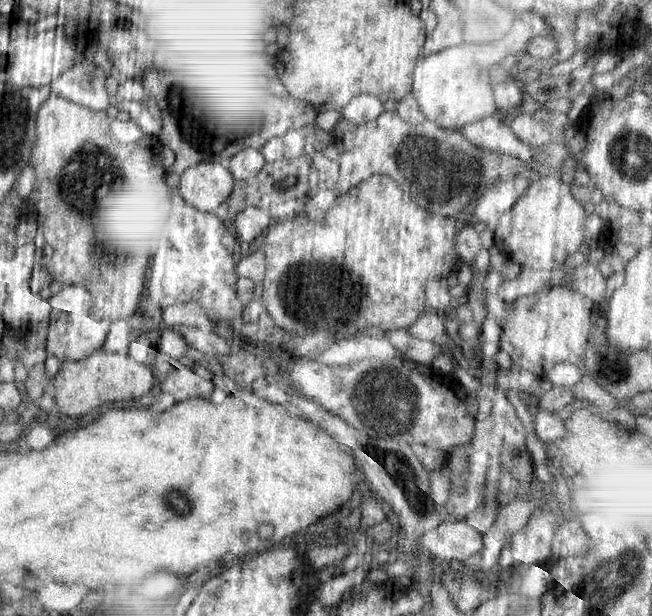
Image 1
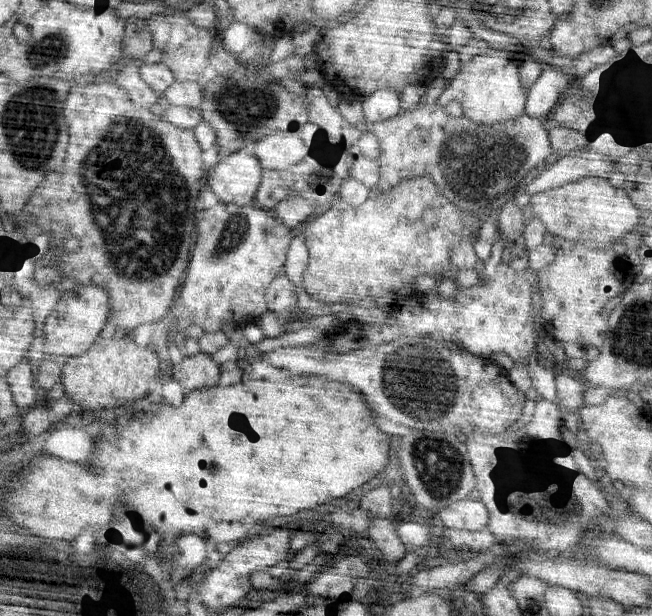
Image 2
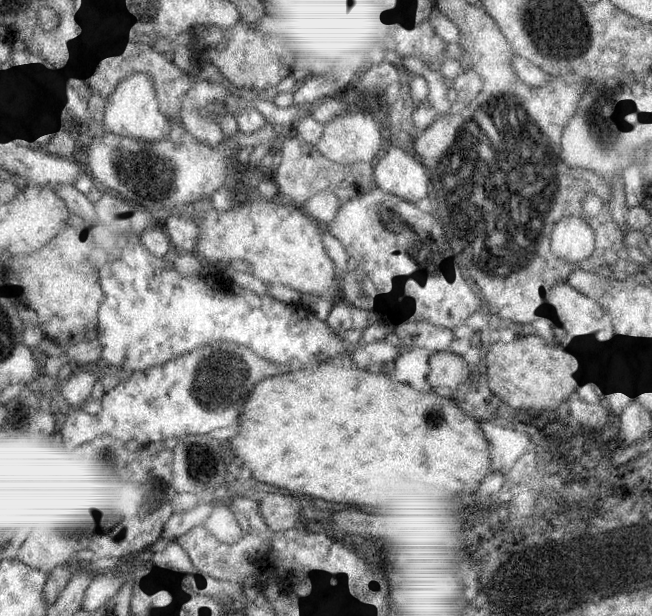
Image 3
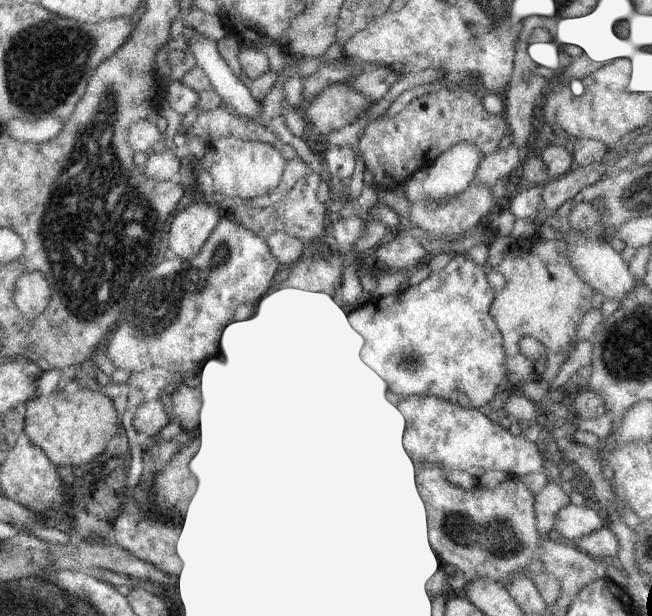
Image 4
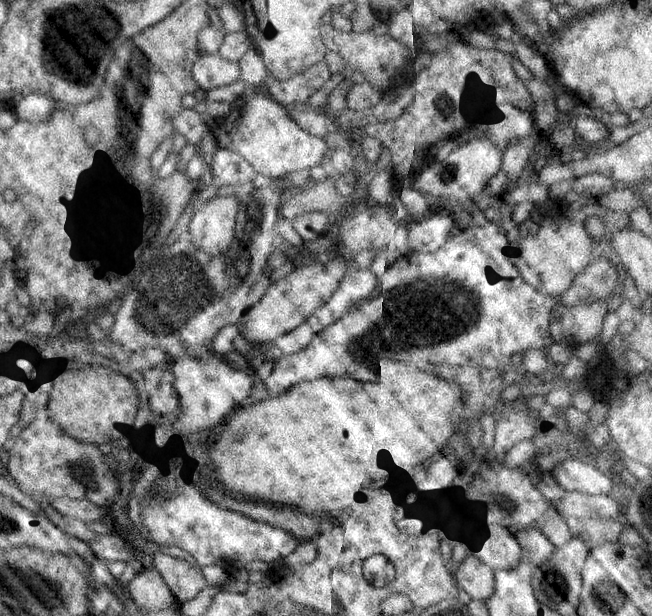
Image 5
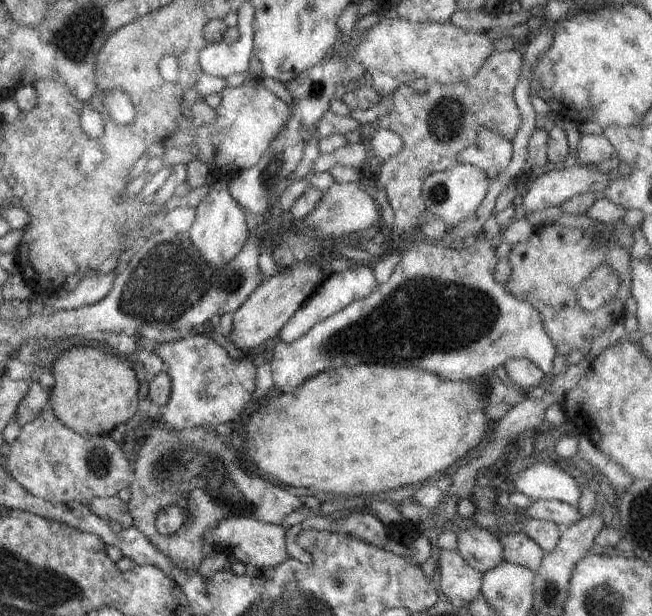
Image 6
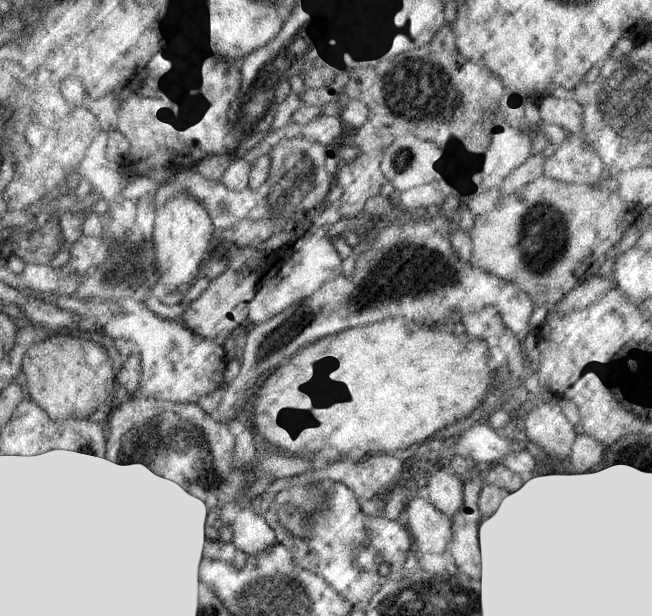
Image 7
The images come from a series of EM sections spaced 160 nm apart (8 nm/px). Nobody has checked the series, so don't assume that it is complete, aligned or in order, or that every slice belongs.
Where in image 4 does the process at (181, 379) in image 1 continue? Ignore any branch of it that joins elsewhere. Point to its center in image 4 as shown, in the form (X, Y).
(150, 417)

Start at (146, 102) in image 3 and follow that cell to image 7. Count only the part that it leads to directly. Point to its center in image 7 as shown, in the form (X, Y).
(410, 162)

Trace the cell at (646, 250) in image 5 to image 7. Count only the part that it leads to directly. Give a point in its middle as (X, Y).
(638, 277)

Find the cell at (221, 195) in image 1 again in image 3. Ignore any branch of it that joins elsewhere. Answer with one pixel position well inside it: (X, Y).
(396, 172)

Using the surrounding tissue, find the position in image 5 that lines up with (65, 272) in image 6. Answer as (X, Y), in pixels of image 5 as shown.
(63, 284)

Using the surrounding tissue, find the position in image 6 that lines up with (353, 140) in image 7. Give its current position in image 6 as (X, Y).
(393, 172)

